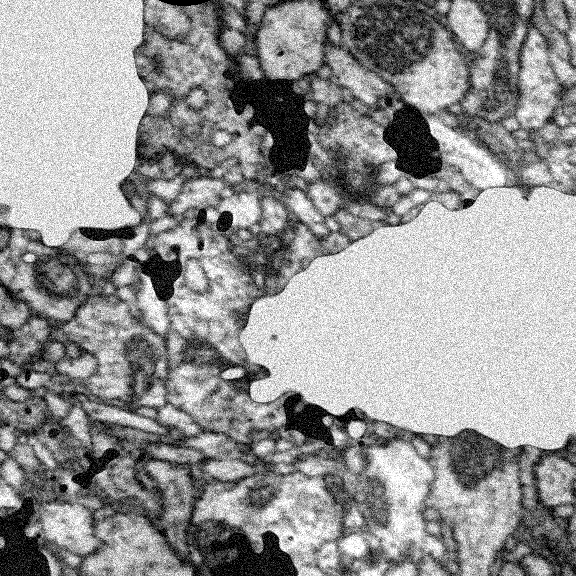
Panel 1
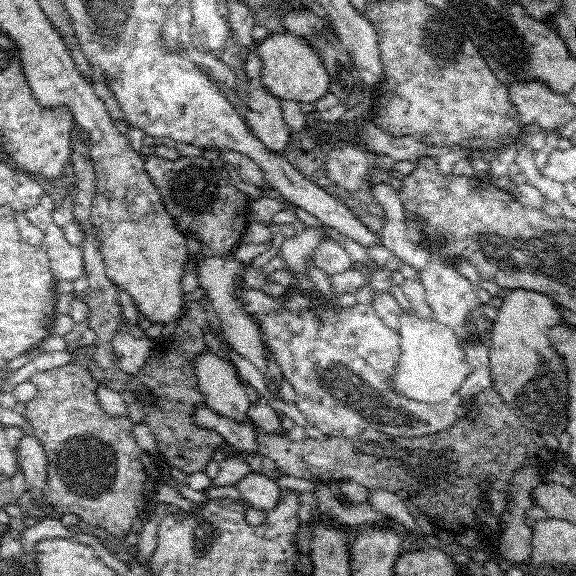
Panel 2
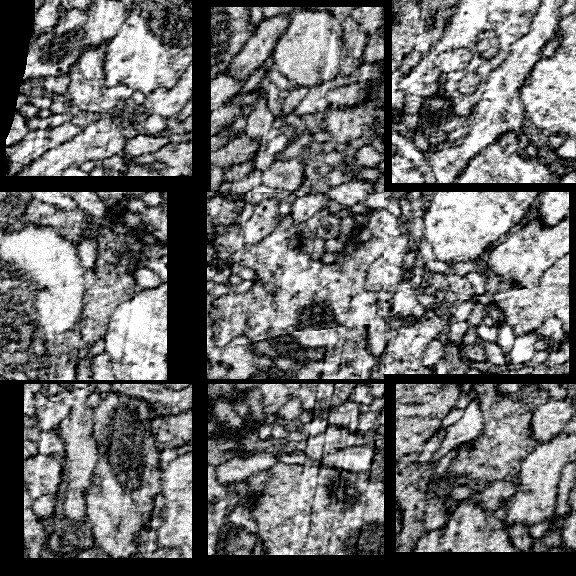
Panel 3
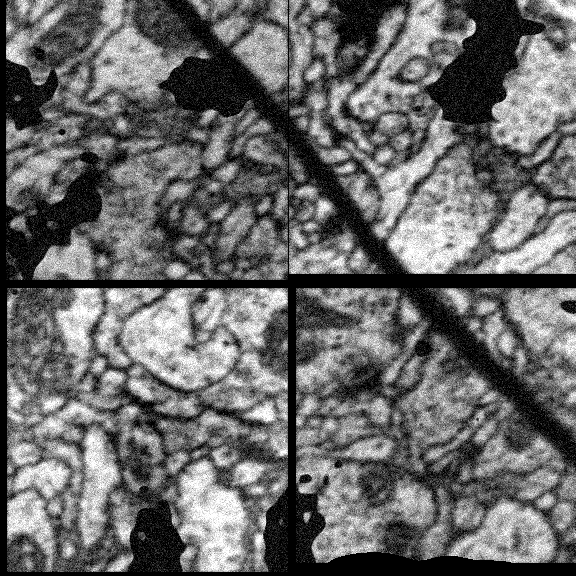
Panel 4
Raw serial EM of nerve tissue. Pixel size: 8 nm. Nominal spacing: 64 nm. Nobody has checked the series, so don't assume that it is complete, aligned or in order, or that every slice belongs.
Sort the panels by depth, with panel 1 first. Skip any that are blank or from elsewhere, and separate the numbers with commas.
1, 3, 4, 2

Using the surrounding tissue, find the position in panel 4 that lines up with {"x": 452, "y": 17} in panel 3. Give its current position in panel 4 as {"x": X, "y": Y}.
{"x": 409, "y": 31}

